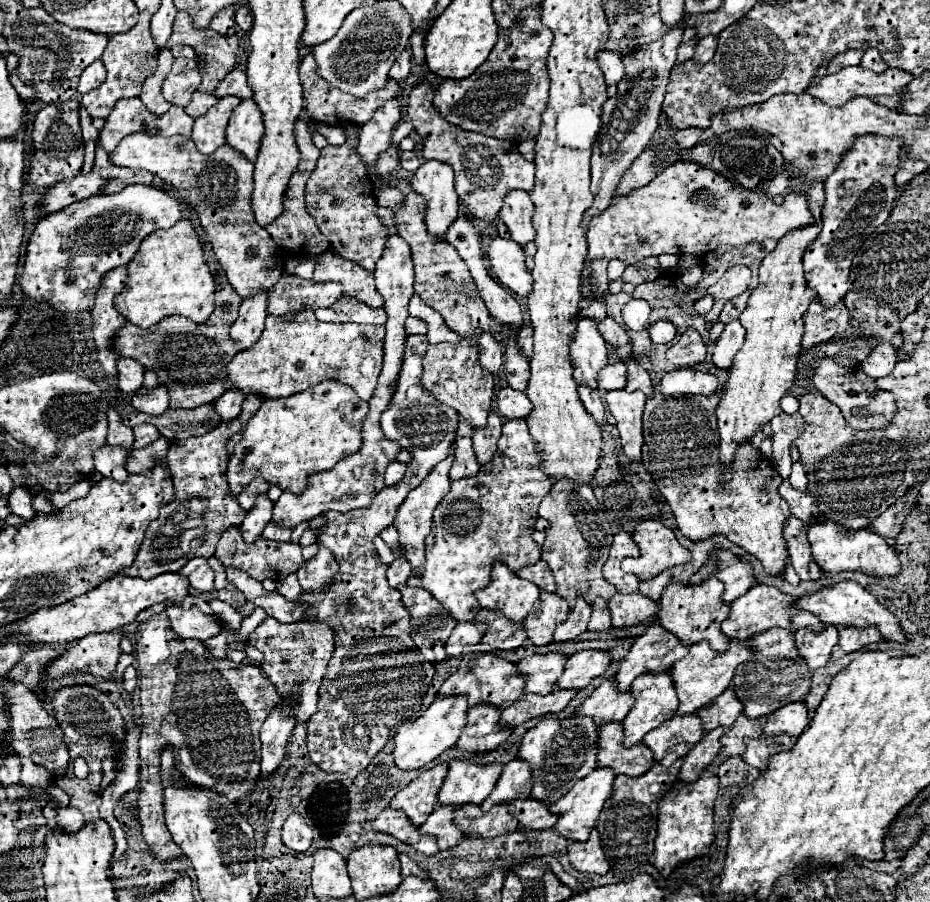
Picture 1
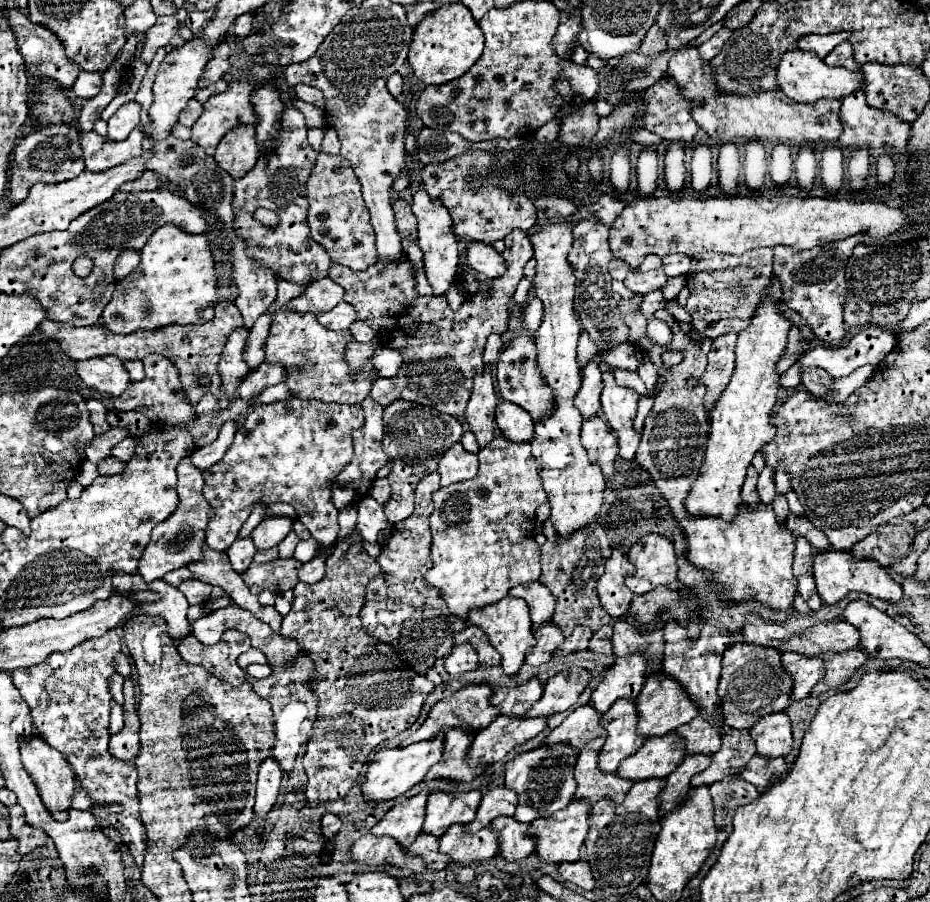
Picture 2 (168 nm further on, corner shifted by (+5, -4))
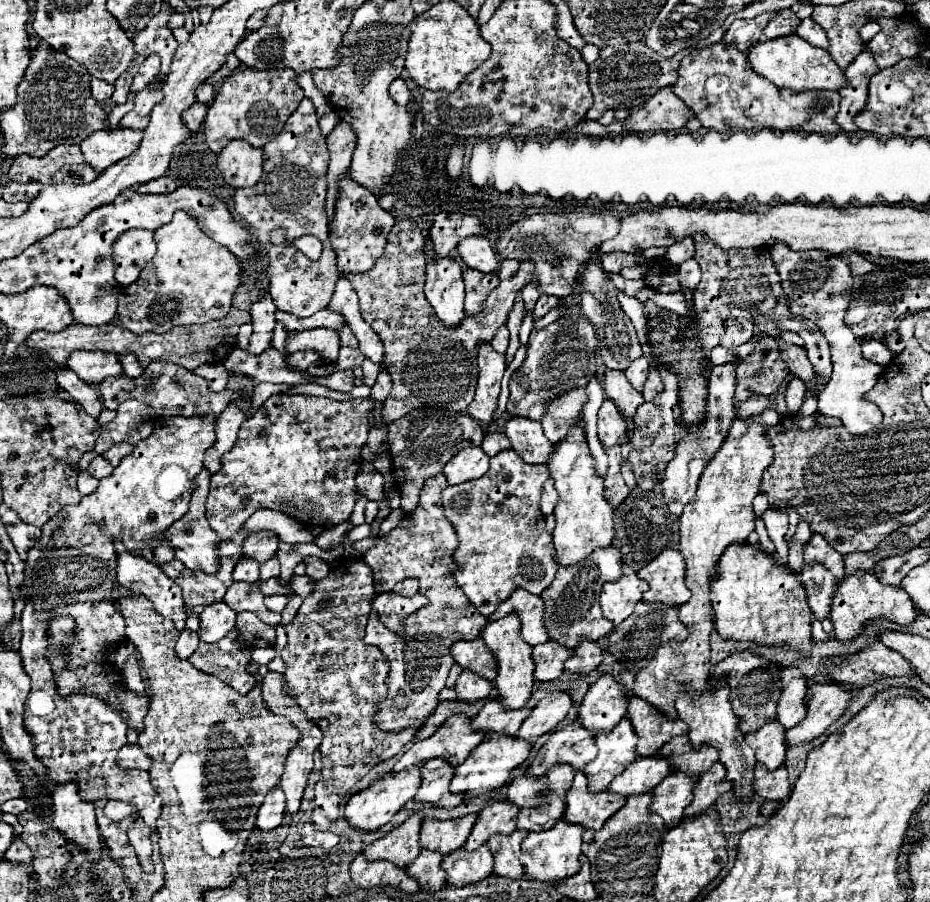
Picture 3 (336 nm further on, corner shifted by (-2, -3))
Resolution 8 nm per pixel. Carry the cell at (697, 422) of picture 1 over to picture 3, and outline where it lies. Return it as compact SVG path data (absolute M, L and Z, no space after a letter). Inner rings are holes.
M731 545L721 555L717 565L717 579L711 581L711 601L713 601L713 613L715 613L715 629L721 635L721 639L733 639L733 641L755 641L759 645L769 647L783 647L789 645L789 649L801 653L803 657L811 655L813 641L811 641L811 609L807 607L807 597L803 583L791 569L779 567L773 563L773 557L751 547L751 545Z

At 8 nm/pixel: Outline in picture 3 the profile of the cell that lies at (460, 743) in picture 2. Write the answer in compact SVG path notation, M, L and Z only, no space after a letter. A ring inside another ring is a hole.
M445 759L427 761L421 767L421 787L413 799L419 803L431 803L433 807L443 807L443 809L461 805L463 797L449 793L449 783L453 773L455 773L455 767L447 765Z

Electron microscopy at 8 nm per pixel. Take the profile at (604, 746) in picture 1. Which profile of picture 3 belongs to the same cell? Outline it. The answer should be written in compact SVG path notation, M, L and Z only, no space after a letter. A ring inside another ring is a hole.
M579 771L575 773L573 785L567 791L563 819L567 819L569 823L579 823L585 829L599 831L605 825L605 821L623 807L623 803L623 795L615 795L609 791L591 795L587 791L587 777Z

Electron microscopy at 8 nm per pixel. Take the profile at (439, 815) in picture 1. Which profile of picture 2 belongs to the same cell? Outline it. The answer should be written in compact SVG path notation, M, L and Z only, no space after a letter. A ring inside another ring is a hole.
M420 832L418 838L414 840L414 844L408 848L408 854L418 854L418 856L422 856L424 862L426 862L426 868L432 868L432 870L442 870L442 868L446 868L446 864L450 862L448 856L440 854L436 836L424 836L422 832Z

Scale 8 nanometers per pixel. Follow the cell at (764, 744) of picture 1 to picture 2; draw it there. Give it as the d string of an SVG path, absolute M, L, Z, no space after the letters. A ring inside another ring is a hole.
M758 754L758 756L754 756L748 762L748 766L744 768L744 772L740 776L746 782L750 782L756 788L760 788L760 792L762 792L762 790L766 790L770 786L772 776L780 776L786 770L788 770L788 766L786 766L786 760L782 756L778 756L778 758L766 758L766 756Z

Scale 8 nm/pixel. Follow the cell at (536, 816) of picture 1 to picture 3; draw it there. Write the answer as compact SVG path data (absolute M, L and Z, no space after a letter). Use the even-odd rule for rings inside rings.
M513 831L511 835L493 835L487 841L491 855L495 859L493 875L509 877L509 879L523 877L523 865L519 861L519 855L521 855L519 847L525 837L527 837L527 831Z

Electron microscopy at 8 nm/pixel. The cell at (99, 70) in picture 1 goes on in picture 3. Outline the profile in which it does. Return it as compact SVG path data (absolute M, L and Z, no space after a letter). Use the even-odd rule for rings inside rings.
M91 79L91 93L97 101L107 101L111 95L113 95L113 85L105 83L105 81L99 81L99 79Z

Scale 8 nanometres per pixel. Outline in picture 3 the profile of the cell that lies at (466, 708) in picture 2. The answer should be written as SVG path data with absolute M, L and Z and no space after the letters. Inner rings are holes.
M453 715L445 721L443 727L439 727L439 731L433 737L425 741L417 741L395 763L393 773L399 773L403 769L409 769L413 765L425 763L427 759L435 759L435 757L443 757L447 759L447 763L455 763L457 767L481 743L481 739L483 739L481 733L471 731L471 719L463 715Z

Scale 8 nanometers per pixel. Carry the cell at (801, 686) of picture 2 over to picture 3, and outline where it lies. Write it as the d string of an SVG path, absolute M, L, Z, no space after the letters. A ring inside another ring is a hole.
M795 667L781 669L781 697L777 703L775 719L783 723L785 729L791 729L799 721L803 721L807 711L805 693L807 693L807 681L801 675L801 671Z

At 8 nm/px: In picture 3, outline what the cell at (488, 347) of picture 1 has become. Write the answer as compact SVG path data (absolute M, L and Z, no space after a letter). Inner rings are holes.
M503 325L503 327L499 327L499 331L495 331L495 335L491 339L491 347L497 353L505 353L507 345L509 345L509 329Z

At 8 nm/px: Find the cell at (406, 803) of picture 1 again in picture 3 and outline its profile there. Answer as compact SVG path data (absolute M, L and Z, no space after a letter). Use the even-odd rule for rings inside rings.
M413 813L401 827L387 833L383 839L371 843L365 847L363 855L367 861L391 861L397 867L407 867L421 851L419 847L419 829L421 829L421 817L419 813Z

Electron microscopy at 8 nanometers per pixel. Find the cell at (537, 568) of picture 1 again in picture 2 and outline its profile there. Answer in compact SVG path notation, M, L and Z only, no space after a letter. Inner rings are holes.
M538 580L522 584L522 586L518 584L516 588L510 590L510 596L518 596L518 598L524 598L528 602L530 616L532 616L532 628L538 628L544 620L552 618L554 596Z

